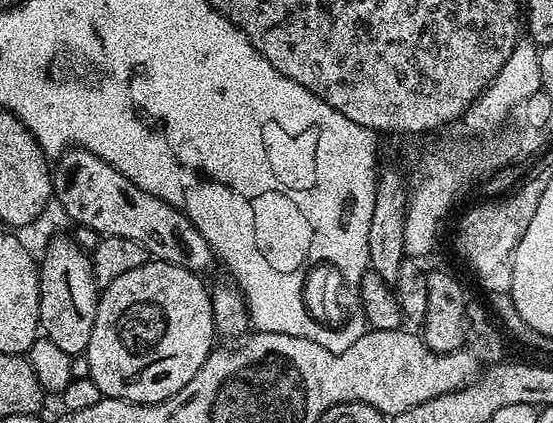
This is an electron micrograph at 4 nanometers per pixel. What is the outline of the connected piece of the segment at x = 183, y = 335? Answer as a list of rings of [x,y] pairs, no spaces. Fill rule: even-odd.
[[[150,258],[136,266],[136,270],[120,274],[116,282],[101,289],[96,322],[92,326],[92,338],[88,338],[85,355],[91,367],[89,379],[96,382],[103,397],[131,400],[134,404],[159,404],[192,382],[196,370],[204,366],[216,344],[211,289],[208,284],[206,288],[202,279],[199,273],[190,272],[178,264]]]

